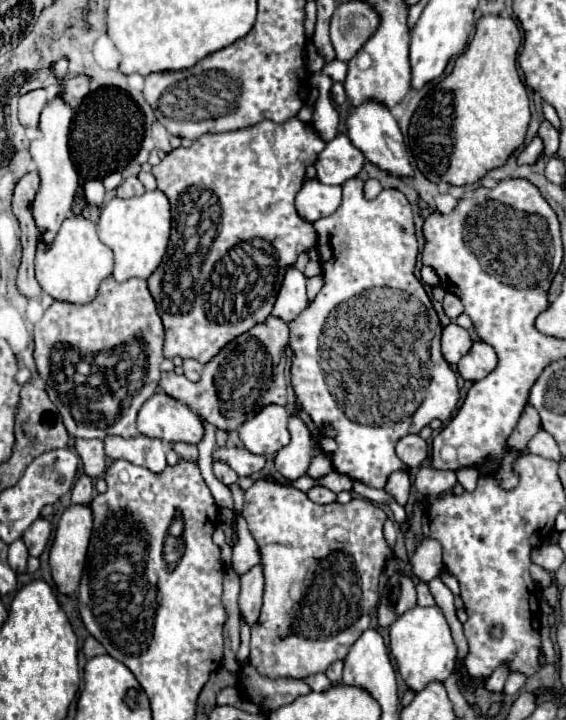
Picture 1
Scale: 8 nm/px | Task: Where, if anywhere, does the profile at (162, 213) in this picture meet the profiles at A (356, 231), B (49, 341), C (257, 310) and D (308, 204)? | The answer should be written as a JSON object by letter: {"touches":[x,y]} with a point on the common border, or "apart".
{"A":"apart","B":{"touches":[128,279]},"C":{"touches":[171,230]},"D":"apart"}

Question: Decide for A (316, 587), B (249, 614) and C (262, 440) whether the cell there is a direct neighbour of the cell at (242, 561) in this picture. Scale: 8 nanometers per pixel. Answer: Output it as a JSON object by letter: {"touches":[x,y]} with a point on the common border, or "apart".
{"A":{"touches":[252,536]},"B":{"touches":[250,569]},"C":"apart"}

